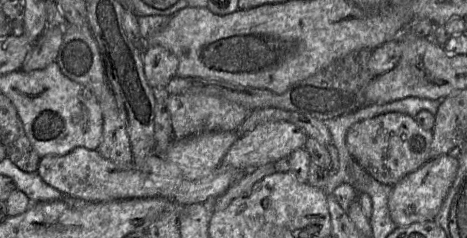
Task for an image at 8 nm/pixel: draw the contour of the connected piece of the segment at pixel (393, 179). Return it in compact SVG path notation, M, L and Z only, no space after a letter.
M393 112L357 122L346 135L346 145L353 160L375 180L390 186L396 185L430 160L432 140L432 130L424 129L407 114Z

